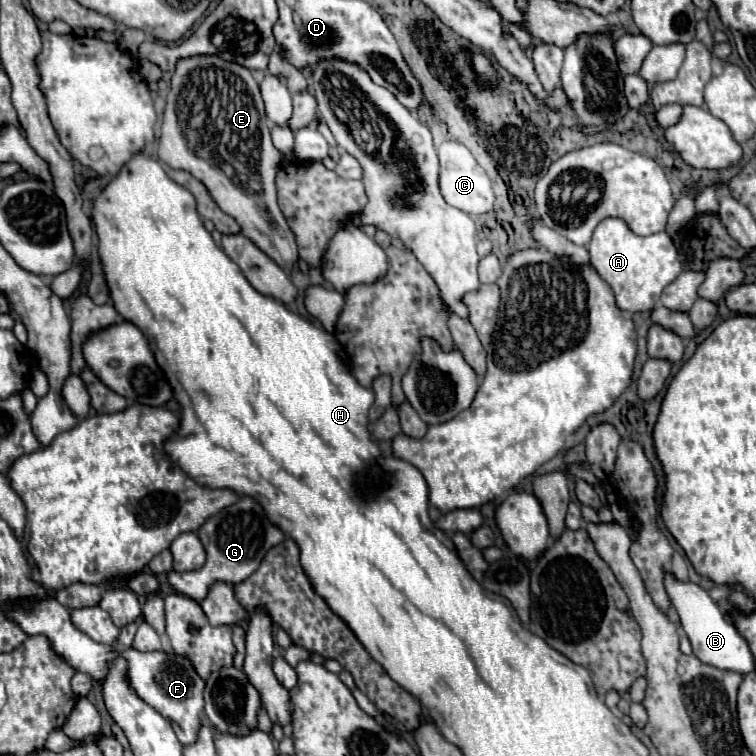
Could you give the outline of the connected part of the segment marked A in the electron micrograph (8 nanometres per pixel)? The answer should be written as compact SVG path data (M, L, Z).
M604 218L588 244L590 264L602 280L606 280L616 296L616 306L624 312L652 310L660 300L666 284L670 284L682 272L682 260L674 240L666 232L652 236L634 234L622 218Z

